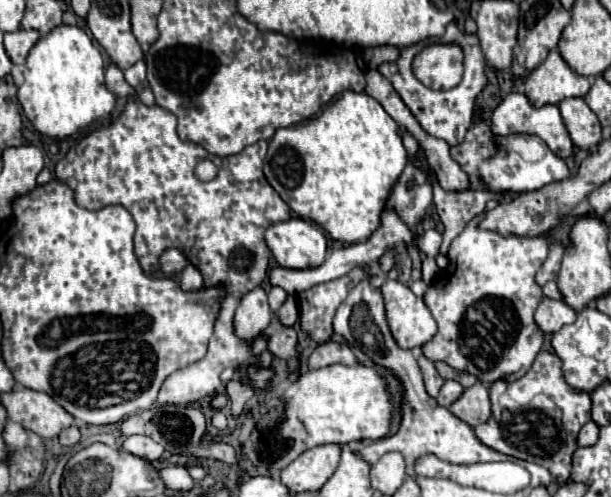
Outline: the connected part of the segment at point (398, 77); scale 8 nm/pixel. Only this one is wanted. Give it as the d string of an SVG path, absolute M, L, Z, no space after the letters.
M449 24L445 34L435 38L435 44L457 44L463 50L463 80L451 88L451 90L431 90L427 86L423 86L413 70L413 54L423 50L423 44L419 46L419 50L413 52L413 46L409 48L401 48L399 50L399 58L395 62L385 62L379 66L379 72L393 84L393 88L397 90L397 94L403 98L403 102L407 104L407 108L413 112L413 116L419 120L419 124L423 126L425 132L429 132L435 138L445 140L449 146L461 144L469 126L471 126L471 118L473 118L473 110L477 104L477 96L481 94L481 90L487 84L487 76L485 76L485 60L483 60L483 52L479 48L479 40L473 34L465 34L457 28L457 24Z

